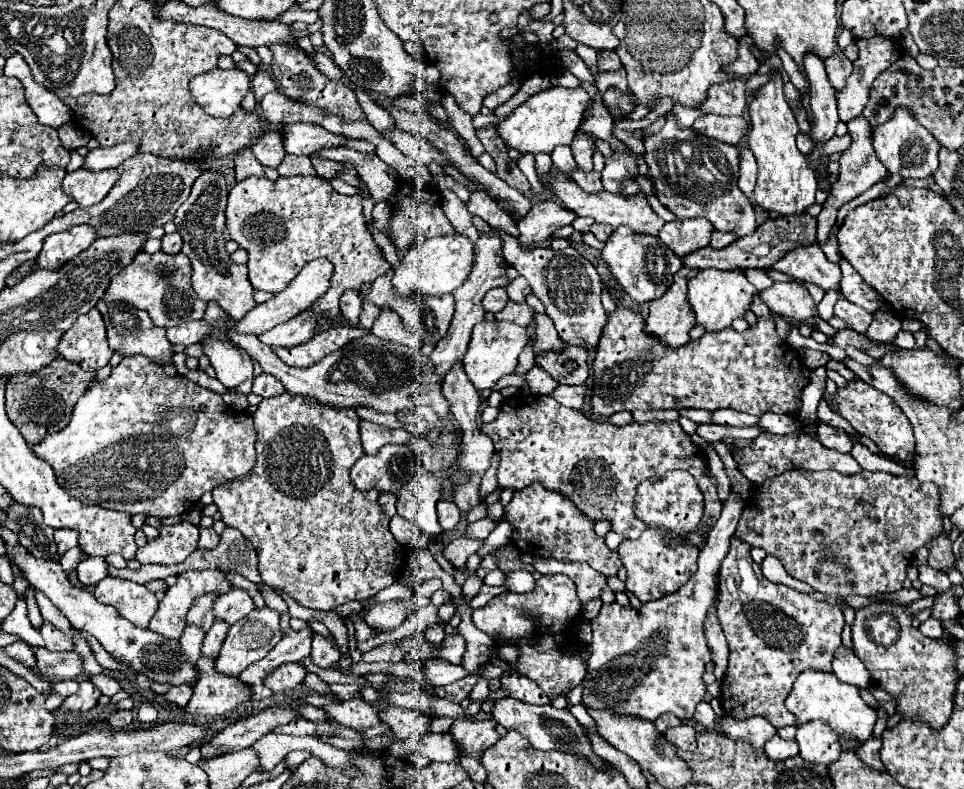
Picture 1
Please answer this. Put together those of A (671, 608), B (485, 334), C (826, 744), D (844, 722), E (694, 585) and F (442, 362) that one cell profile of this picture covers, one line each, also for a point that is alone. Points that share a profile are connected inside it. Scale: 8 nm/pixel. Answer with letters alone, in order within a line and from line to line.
A E
B
C
D
F

